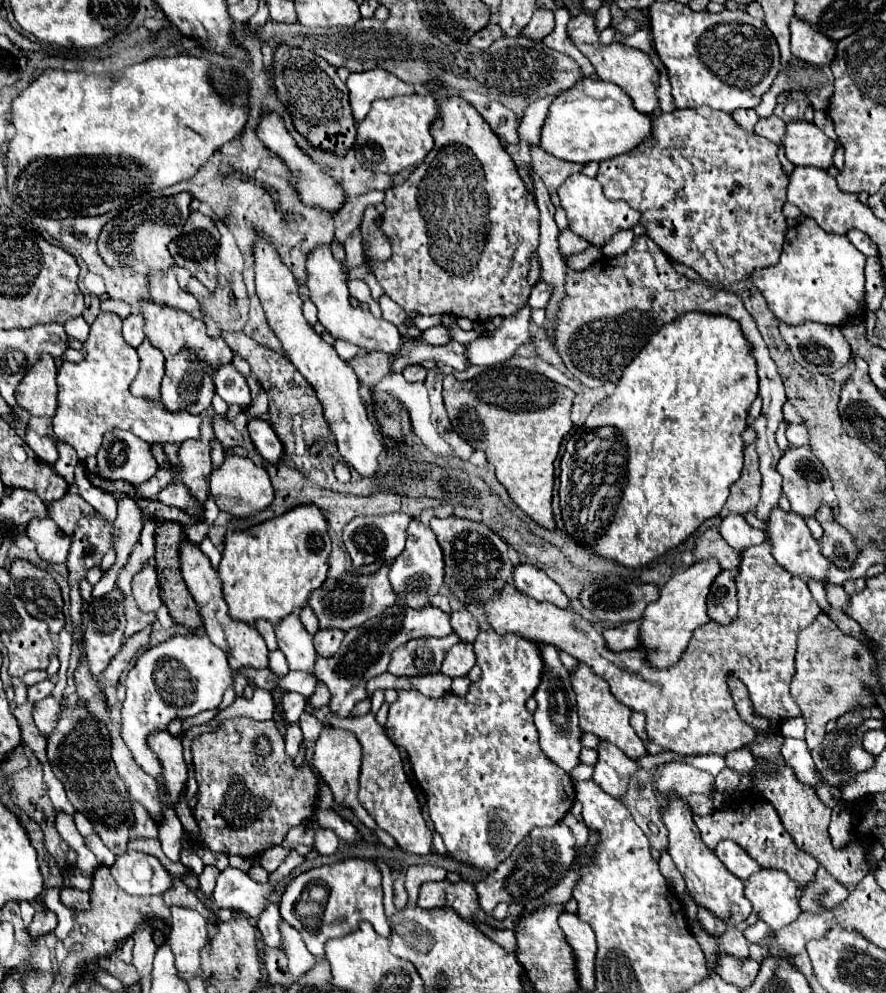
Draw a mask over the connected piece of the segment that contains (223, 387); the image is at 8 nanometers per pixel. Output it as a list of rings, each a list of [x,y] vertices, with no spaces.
[[[233,363],[229,365],[219,365],[215,371],[211,371],[213,383],[215,383],[215,391],[217,395],[221,395],[227,403],[237,403],[241,407],[249,405],[249,385],[247,379],[241,371],[235,369]]]

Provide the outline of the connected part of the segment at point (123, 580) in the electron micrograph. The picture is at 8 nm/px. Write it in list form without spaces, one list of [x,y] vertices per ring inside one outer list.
[[[147,517],[145,525],[143,525],[143,531],[141,531],[141,537],[139,537],[139,543],[133,547],[127,565],[119,573],[117,585],[119,585],[119,589],[125,595],[131,595],[133,575],[137,575],[145,565],[153,565],[155,563],[153,561],[153,553],[155,553],[155,531],[157,531],[157,525],[159,523],[161,521],[157,521],[153,517]]]

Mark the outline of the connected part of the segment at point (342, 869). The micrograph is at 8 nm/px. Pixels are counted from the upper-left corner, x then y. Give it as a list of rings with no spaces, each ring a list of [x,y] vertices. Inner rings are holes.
[[[351,857],[351,859],[343,859],[343,861],[337,861],[333,865],[323,865],[323,867],[315,867],[315,869],[309,869],[301,875],[297,875],[287,887],[285,887],[285,893],[281,897],[281,917],[285,921],[289,921],[299,933],[303,933],[303,939],[305,939],[305,945],[309,947],[309,951],[315,955],[315,957],[321,957],[321,949],[323,945],[329,941],[329,939],[335,939],[335,937],[343,937],[347,933],[351,933],[361,921],[369,921],[373,925],[373,929],[381,935],[381,937],[389,937],[391,929],[389,929],[389,923],[387,923],[387,917],[385,917],[385,911],[383,911],[383,889],[381,889],[381,873],[377,869],[377,865],[373,861],[365,861],[365,859],[357,859],[357,857]],[[311,881],[321,881],[329,887],[329,899],[327,903],[323,905],[323,915],[321,915],[321,925],[317,927],[309,927],[309,925],[303,925],[303,921],[297,917],[297,913],[293,913],[303,889],[311,883]],[[335,919],[345,919],[345,923],[335,923]]]

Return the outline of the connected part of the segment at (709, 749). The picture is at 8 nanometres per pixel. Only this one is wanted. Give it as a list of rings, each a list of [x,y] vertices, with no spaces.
[[[765,539],[761,545],[741,551],[741,563],[735,578],[739,608],[737,619],[731,621],[731,625],[723,625],[723,627],[709,621],[707,625],[695,629],[681,661],[675,667],[663,669],[663,671],[651,669],[645,663],[643,649],[613,653],[607,649],[603,635],[587,619],[583,619],[575,611],[563,611],[551,603],[533,601],[531,597],[525,597],[511,585],[505,585],[503,593],[499,597],[493,597],[493,601],[483,603],[481,609],[487,613],[489,623],[497,633],[507,631],[507,633],[517,633],[519,637],[525,637],[531,641],[545,641],[545,643],[569,653],[579,663],[589,665],[593,669],[593,673],[597,673],[599,677],[603,677],[609,683],[611,693],[615,695],[617,701],[621,701],[623,705],[627,705],[633,711],[645,713],[647,735],[661,749],[673,751],[675,755],[705,755],[705,753],[725,755],[729,751],[747,747],[747,745],[751,745],[751,741],[759,739],[757,729],[747,725],[735,709],[735,703],[731,699],[731,689],[729,689],[731,671],[737,671],[737,679],[741,679],[743,685],[747,687],[749,699],[751,699],[757,715],[769,719],[775,725],[782,724],[791,717],[801,717],[801,709],[789,693],[789,683],[795,673],[797,635],[801,633],[801,629],[809,627],[815,621],[815,617],[821,613],[821,607],[817,607],[805,581],[789,575],[787,571],[783,571],[777,565],[777,561],[771,555],[771,549],[773,549],[773,545],[769,545],[769,539]]]

